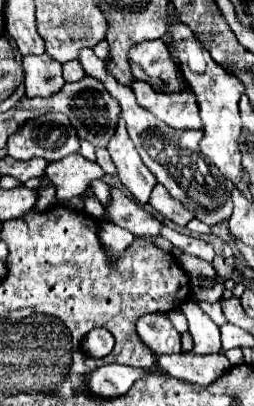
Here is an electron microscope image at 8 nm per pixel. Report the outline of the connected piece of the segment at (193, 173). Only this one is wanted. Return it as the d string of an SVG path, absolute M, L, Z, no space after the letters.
M85 47L83 51L79 51L77 61L81 63L85 75L99 79L105 89L117 99L129 137L135 143L135 149L139 151L143 163L151 169L151 173L157 177L157 181L171 193L173 199L181 201L189 211L195 213L195 217L207 225L217 225L223 223L231 217L233 211L233 203L231 203L231 191L233 191L233 183L229 179L225 179L223 175L219 175L219 169L209 163L205 159L205 155L199 149L199 141L203 137L203 131L175 131L175 129L165 129L161 125L157 125L155 115L151 115L145 107L139 107L139 103L135 101L135 95L131 91L131 87L121 85L107 69L107 63L103 59L99 59L93 49Z

